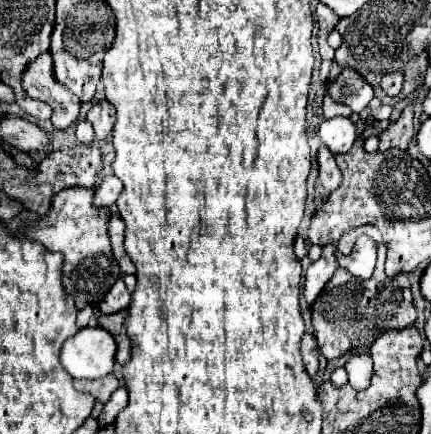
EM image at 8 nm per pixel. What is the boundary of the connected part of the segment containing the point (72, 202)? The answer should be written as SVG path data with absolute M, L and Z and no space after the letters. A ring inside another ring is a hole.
M67 188L59 192L53 200L53 208L47 218L29 224L25 236L41 242L51 252L61 252L65 256L63 264L63 284L79 308L87 304L97 304L109 292L109 288L121 278L119 264L111 250L109 240L109 208L93 206L93 188Z

